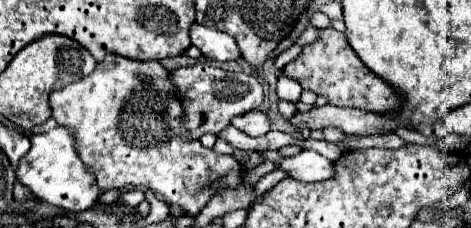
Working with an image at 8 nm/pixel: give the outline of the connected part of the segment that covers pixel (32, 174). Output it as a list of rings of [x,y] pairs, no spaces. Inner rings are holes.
[[[55,126],[45,134],[31,136],[31,150],[19,164],[17,178],[21,178],[21,182],[31,188],[39,200],[65,208],[69,212],[83,212],[91,208],[99,198],[95,174],[91,174],[81,162],[75,148],[75,134],[67,126]]]

